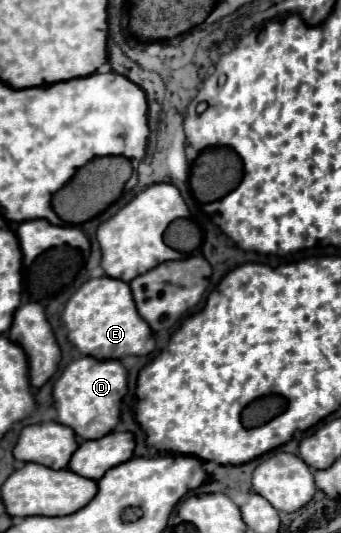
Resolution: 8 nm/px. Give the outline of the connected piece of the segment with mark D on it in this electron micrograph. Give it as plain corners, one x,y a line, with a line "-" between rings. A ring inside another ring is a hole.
83,356
73,360
53,386
53,404
61,424
69,426
81,440
97,440
119,424
119,404
127,392
127,370
119,360
95,360

